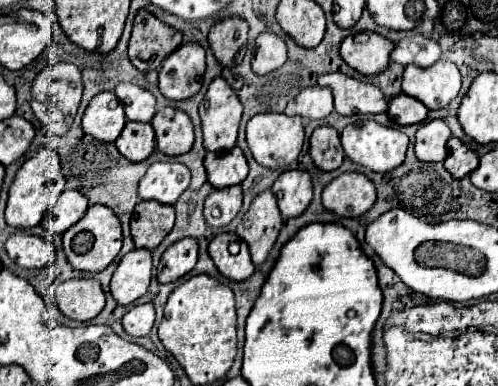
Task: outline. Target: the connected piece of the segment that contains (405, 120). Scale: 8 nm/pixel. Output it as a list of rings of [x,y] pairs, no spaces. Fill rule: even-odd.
[[[401,93],[401,95],[397,95],[397,99],[389,101],[387,113],[399,125],[415,125],[415,123],[423,123],[427,119],[429,109],[421,101]]]

